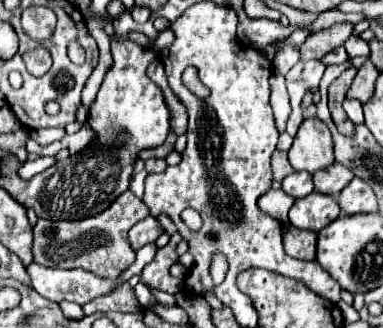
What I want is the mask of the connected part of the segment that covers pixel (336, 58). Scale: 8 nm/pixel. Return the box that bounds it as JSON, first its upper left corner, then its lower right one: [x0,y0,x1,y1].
[321,46,349,66]

